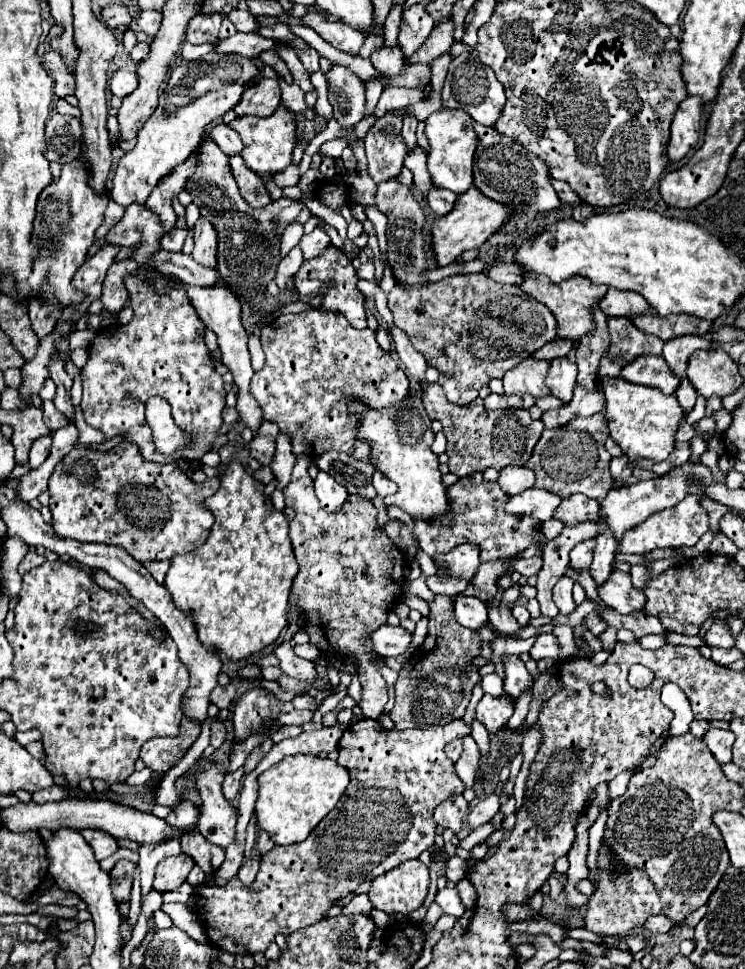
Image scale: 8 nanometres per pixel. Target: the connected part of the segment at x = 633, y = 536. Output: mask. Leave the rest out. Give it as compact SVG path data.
M686 497L678 505L664 509L660 513L654 513L648 521L628 529L620 541L622 553L646 553L658 547L694 547L696 541L708 531L708 513L704 507L700 507L696 497Z

